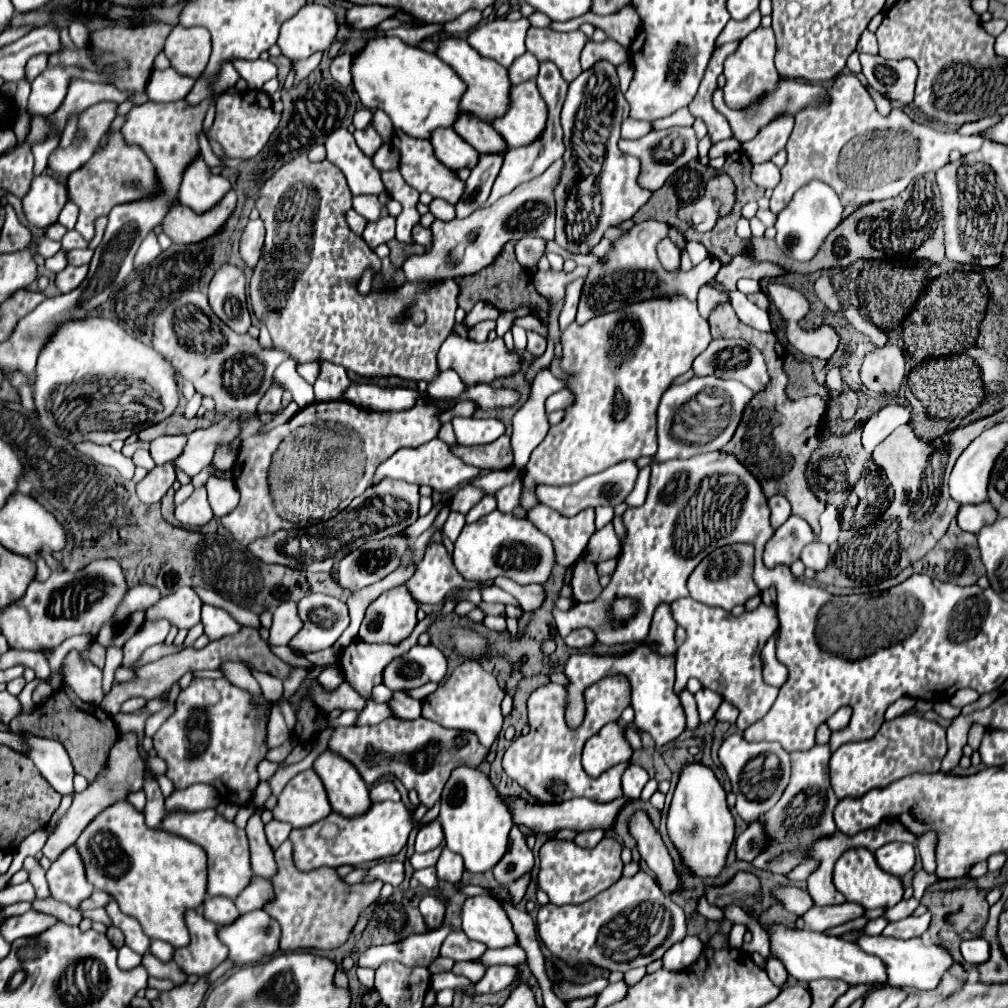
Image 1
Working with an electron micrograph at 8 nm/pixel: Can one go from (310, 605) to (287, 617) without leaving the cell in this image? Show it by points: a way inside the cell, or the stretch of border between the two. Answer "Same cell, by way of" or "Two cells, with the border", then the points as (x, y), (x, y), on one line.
Two cells, with the border (289, 645), (290, 641), (300, 632), (300, 629), (302, 629), (303, 627), (302, 620), (300, 619), (300, 616), (297, 612), (297, 604)

